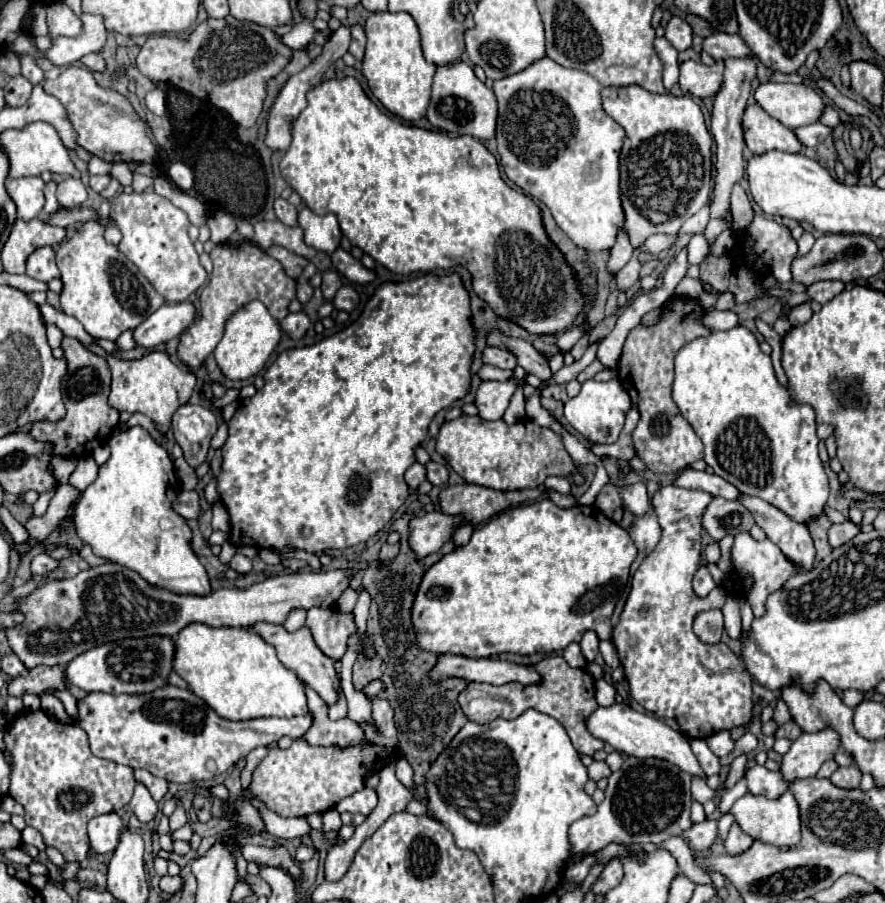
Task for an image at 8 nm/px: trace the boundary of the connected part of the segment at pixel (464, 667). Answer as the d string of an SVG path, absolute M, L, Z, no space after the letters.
M444 653L436 661L436 667L432 667L432 679L450 679L450 677L490 685L504 685L510 681L528 685L540 681L538 673L526 665L506 663L500 659L470 659L462 655Z

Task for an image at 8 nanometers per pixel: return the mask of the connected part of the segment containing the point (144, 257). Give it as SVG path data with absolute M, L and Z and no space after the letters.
M120 193L112 199L112 219L122 231L118 249L148 277L154 289L168 301L180 303L196 293L208 279L198 253L188 237L186 213L156 193Z

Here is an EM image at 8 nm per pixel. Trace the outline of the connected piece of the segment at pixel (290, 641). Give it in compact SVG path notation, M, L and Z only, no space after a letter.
M254 623L250 627L250 631L258 633L266 643L270 643L276 649L276 655L280 659L280 663L284 667L288 667L290 671L296 673L298 679L306 681L328 705L336 703L336 689L338 689L338 679L334 673L334 663L332 659L328 659L320 647L316 647L314 639L312 639L312 631L308 631L308 627L302 627L294 633L286 633L286 629L282 625L270 625L270 623Z

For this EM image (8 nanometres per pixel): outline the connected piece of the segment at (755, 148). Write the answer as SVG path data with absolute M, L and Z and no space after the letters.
M748 105L742 117L742 131L748 149L754 155L778 149L786 153L802 151L792 129L784 127L778 119L770 117L760 105Z

